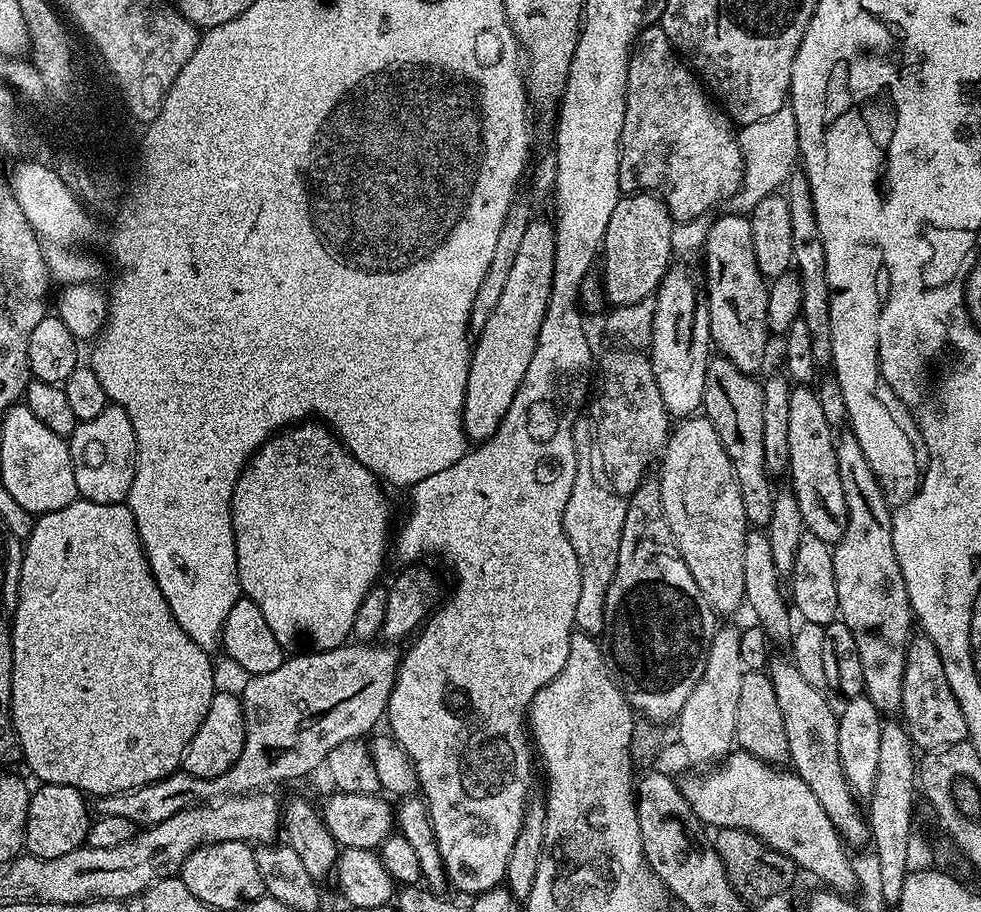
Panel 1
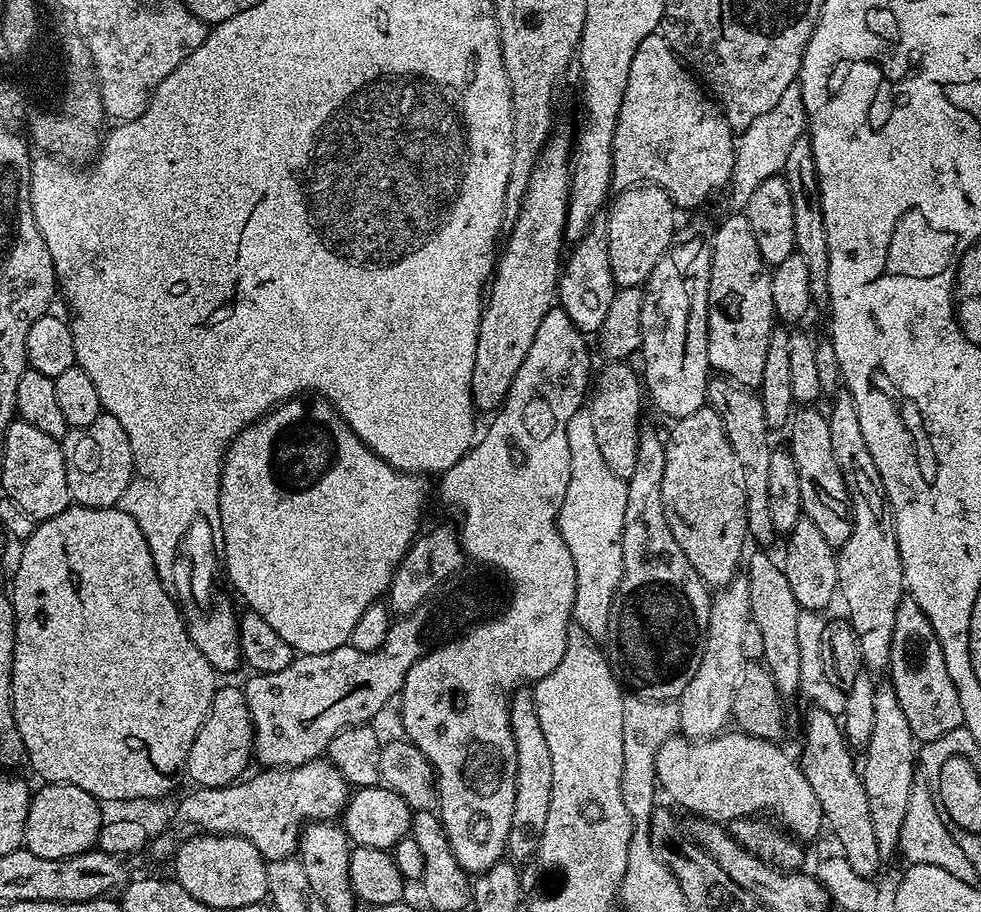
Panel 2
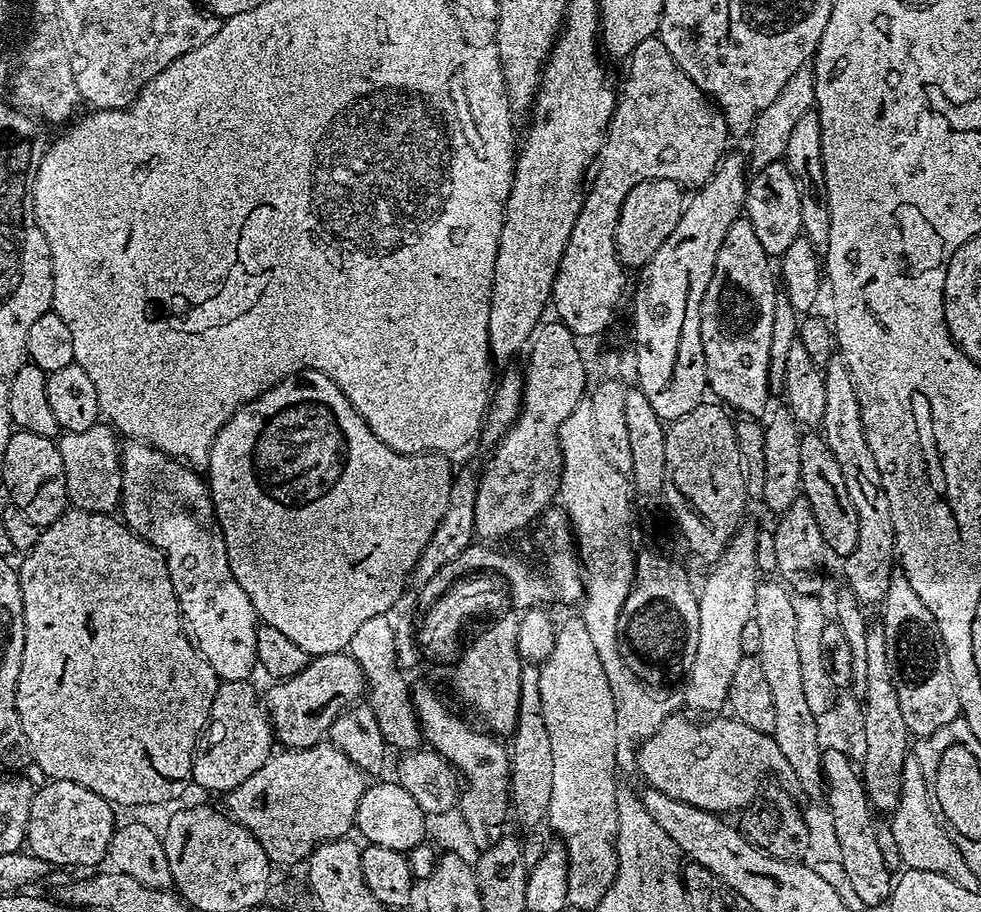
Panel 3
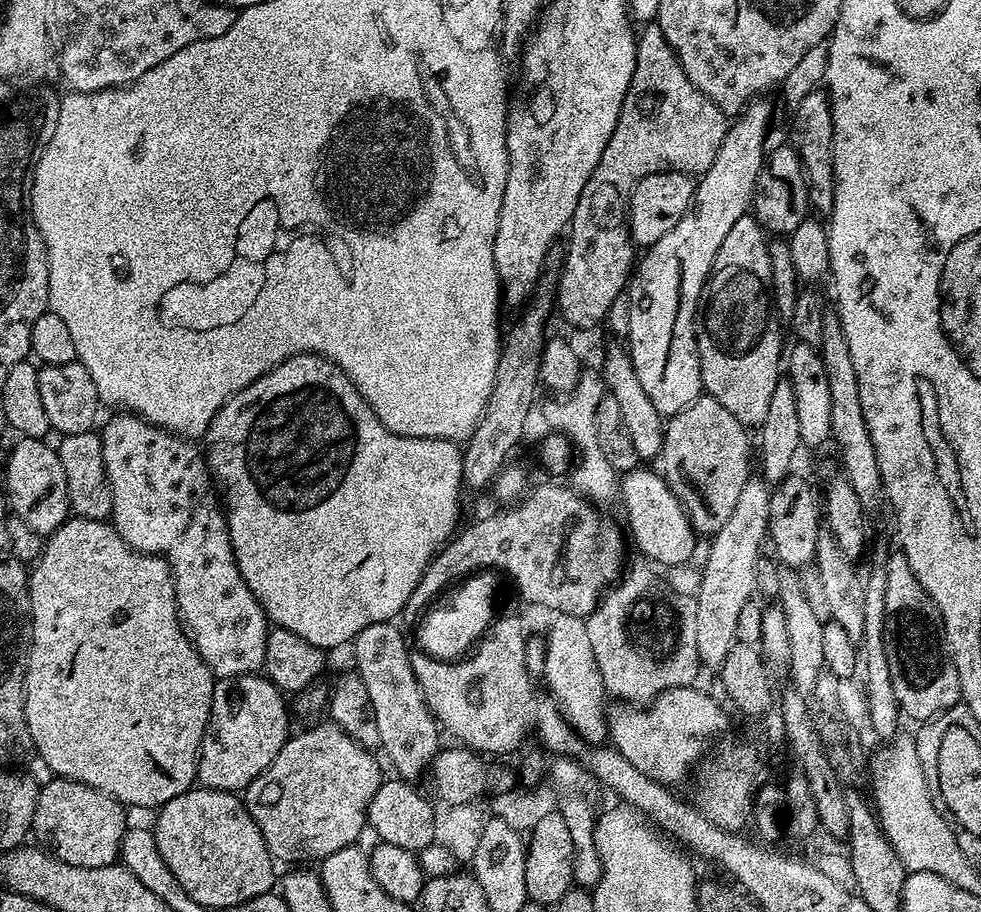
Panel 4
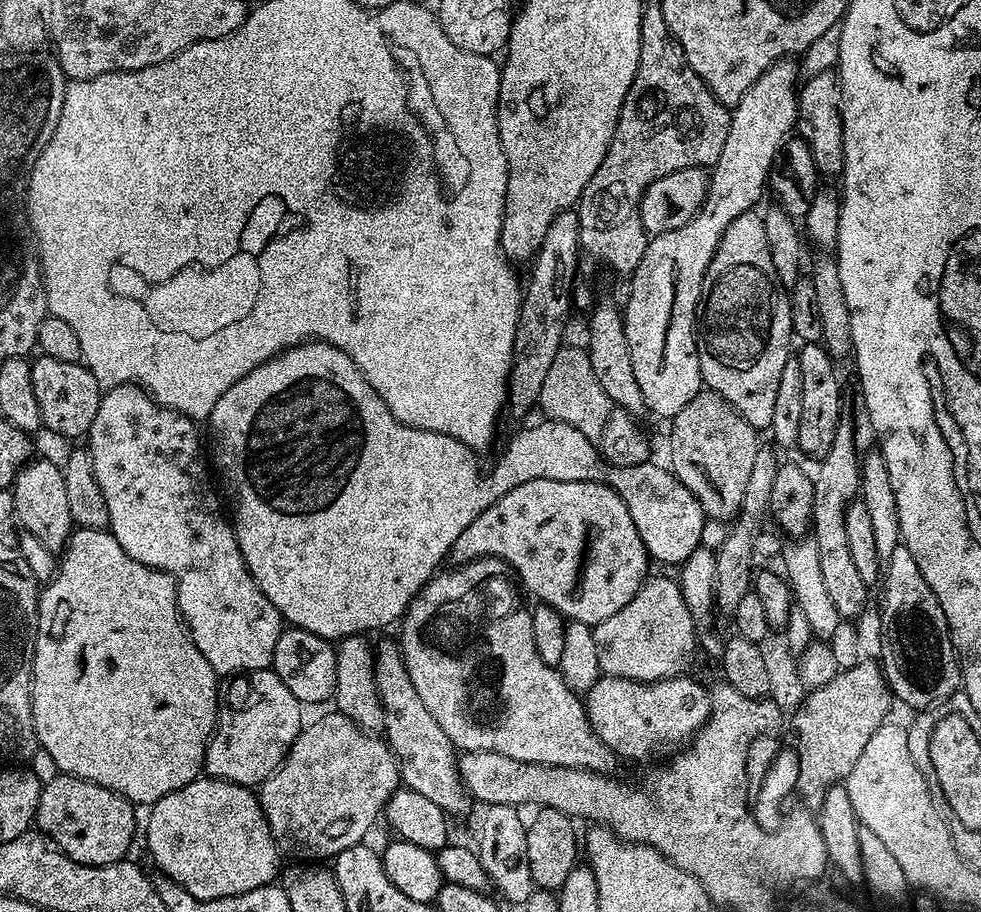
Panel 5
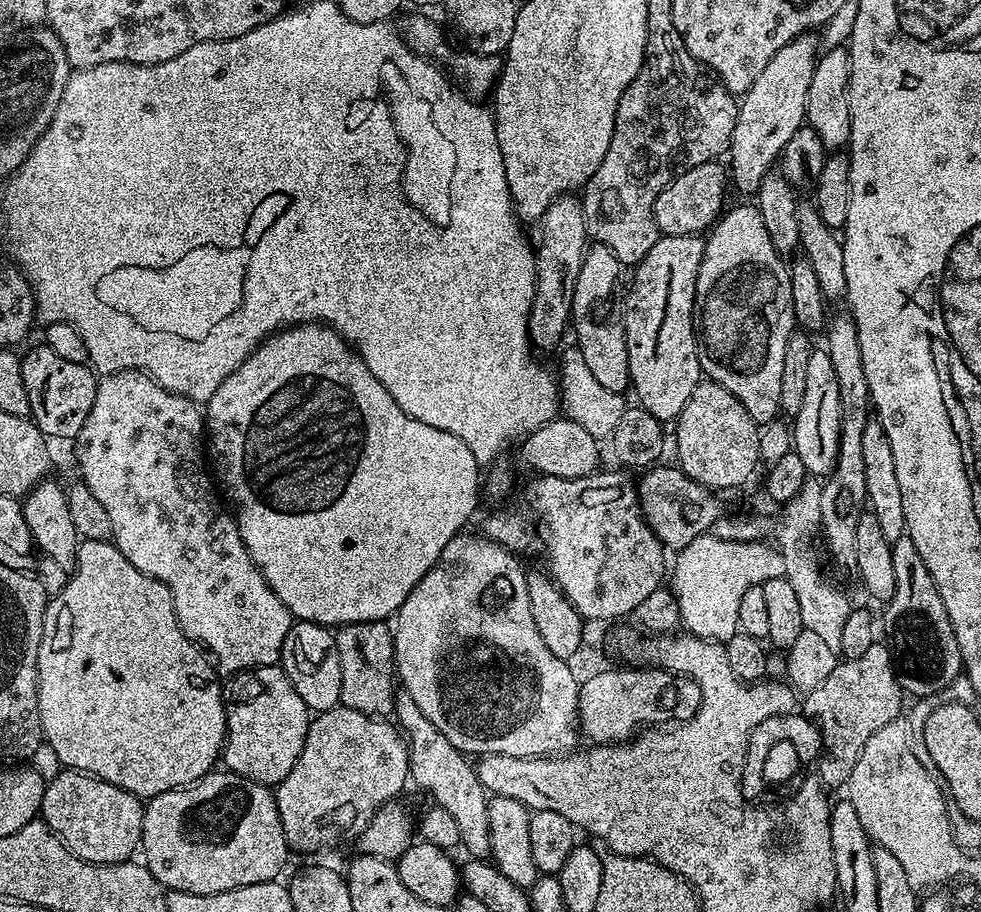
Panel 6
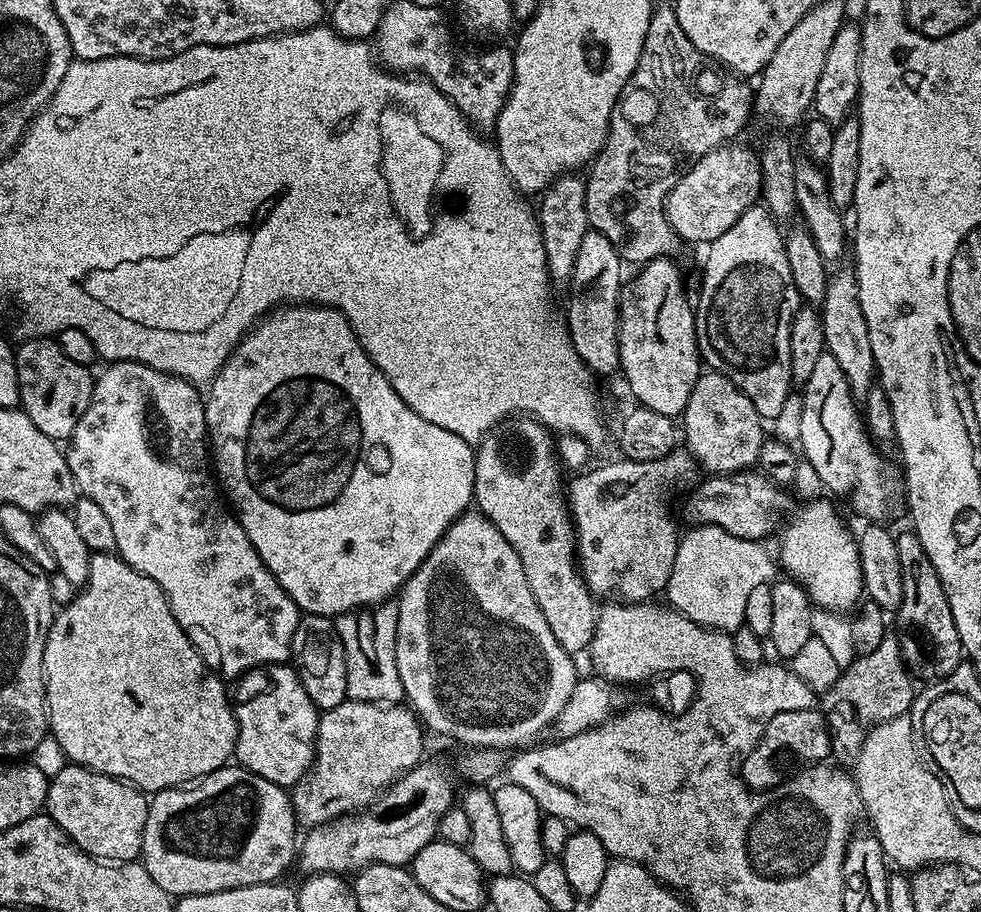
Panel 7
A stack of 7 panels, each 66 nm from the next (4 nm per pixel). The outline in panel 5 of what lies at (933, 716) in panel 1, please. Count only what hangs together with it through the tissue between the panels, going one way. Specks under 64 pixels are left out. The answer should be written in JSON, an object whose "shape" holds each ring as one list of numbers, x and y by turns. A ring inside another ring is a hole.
{"shape":[[901,542,890,557,888,567,882,572,884,584,884,605,880,608,880,628,884,631,884,660,882,667,893,697,900,700,911,710,923,710,940,704,955,692,961,691,960,657,952,645,952,636,948,633,946,614,942,614,942,606,938,598,934,598,934,590,930,590,926,578,922,578,922,570,918,570,918,562,914,562,914,554,906,550]]}

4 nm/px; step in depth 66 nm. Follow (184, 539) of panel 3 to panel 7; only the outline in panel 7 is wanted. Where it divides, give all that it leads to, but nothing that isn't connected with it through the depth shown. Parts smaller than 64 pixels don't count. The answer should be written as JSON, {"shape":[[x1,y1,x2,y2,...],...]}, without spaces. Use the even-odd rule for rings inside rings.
{"shape":[[118,360,109,363,105,368,108,369,101,376,99,373,95,377,92,386,92,401,90,406,86,406,86,414,82,414,82,418,78,418,78,426,74,426,72,435,66,441,70,474,74,478,79,495,98,502,98,507,106,513,106,518,114,530,116,552,120,559,128,563,134,570,146,574,146,578,154,578,154,582,158,582,158,586,166,594,168,605,178,626,182,626,182,630,188,635,190,642,200,652,200,657,217,676,221,678,240,676,247,668,256,668,259,664,271,666,285,663,291,657,294,630,298,626,302,613,300,607,290,598,290,594,286,594,282,590,282,586,276,581,274,574,270,574,270,570,262,562,258,550,254,550,250,538,246,538,246,530,242,530,239,519,230,511,229,505,225,501,224,505,216,497,216,488,212,485,214,476,210,471,210,456,206,451,205,401,202,399,202,392,199,392,194,385,188,384,192,382,187,379,173,376,167,372,159,372,157,368,139,364,137,360]]}

